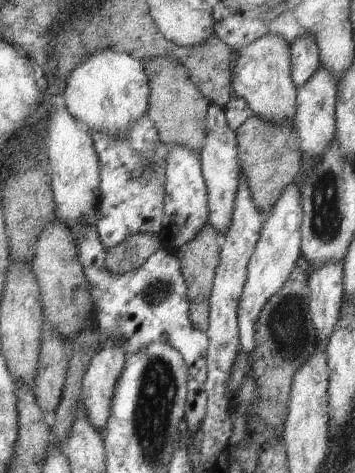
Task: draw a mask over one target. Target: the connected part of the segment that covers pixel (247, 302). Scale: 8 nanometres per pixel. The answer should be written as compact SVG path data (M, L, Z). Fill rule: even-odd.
M295 181L284 188L282 198L276 202L272 212L268 212L259 244L249 263L247 284L244 286L240 300L239 330L241 351L250 354L248 356L250 367L252 367L252 352L256 348L256 326L264 306L289 282L302 256L300 246L303 246L304 210L300 204L302 204L301 189L298 181Z

